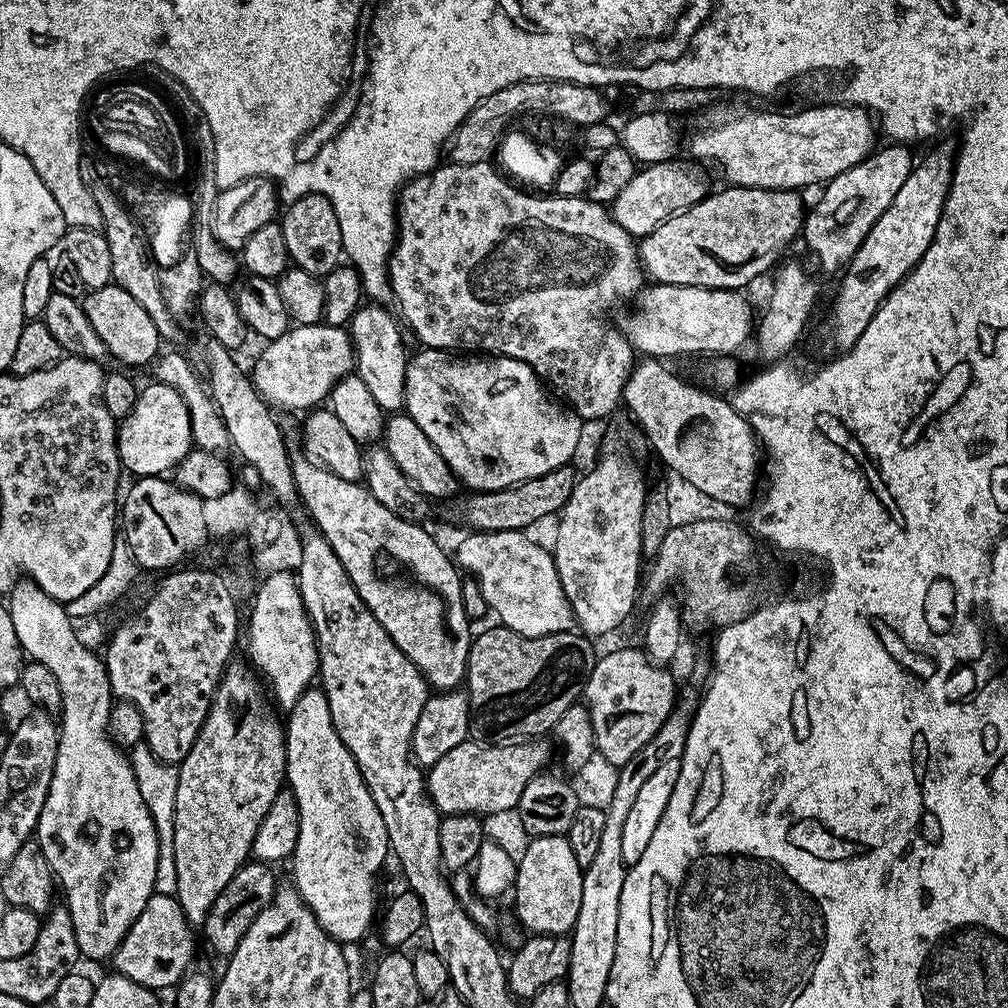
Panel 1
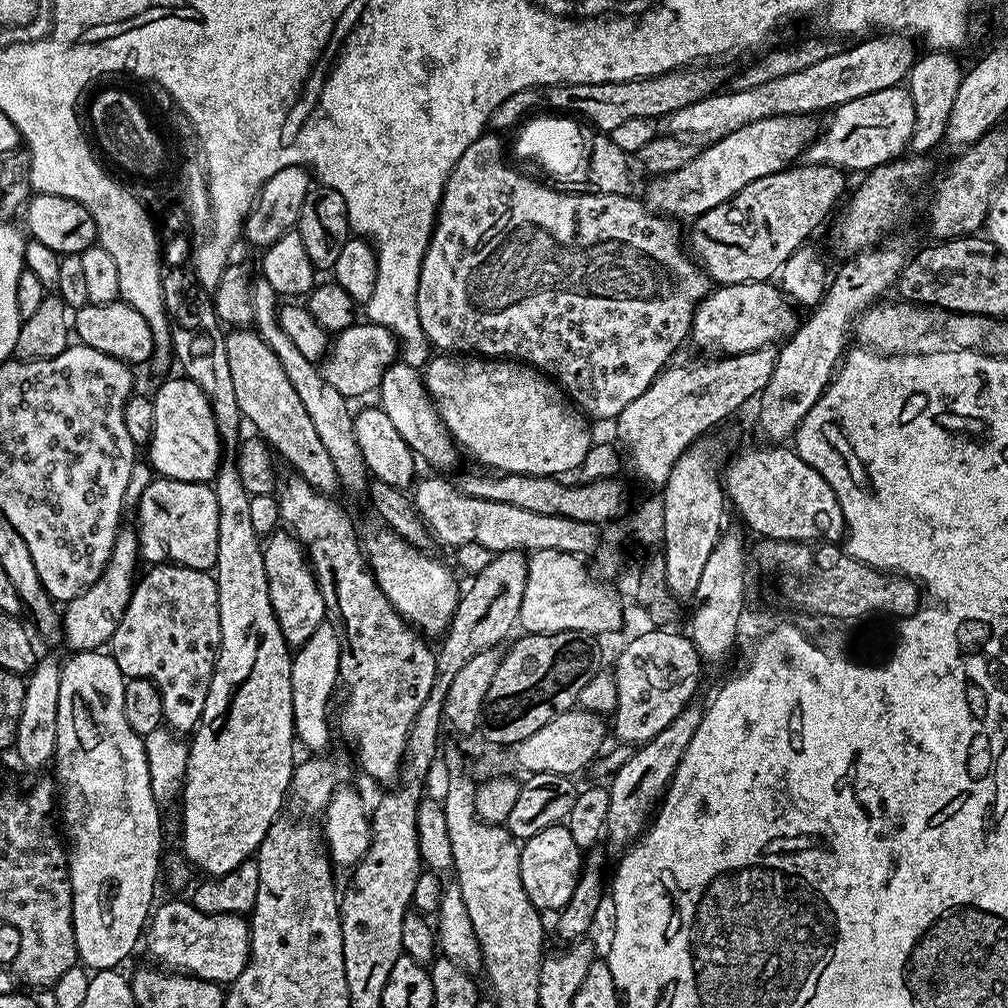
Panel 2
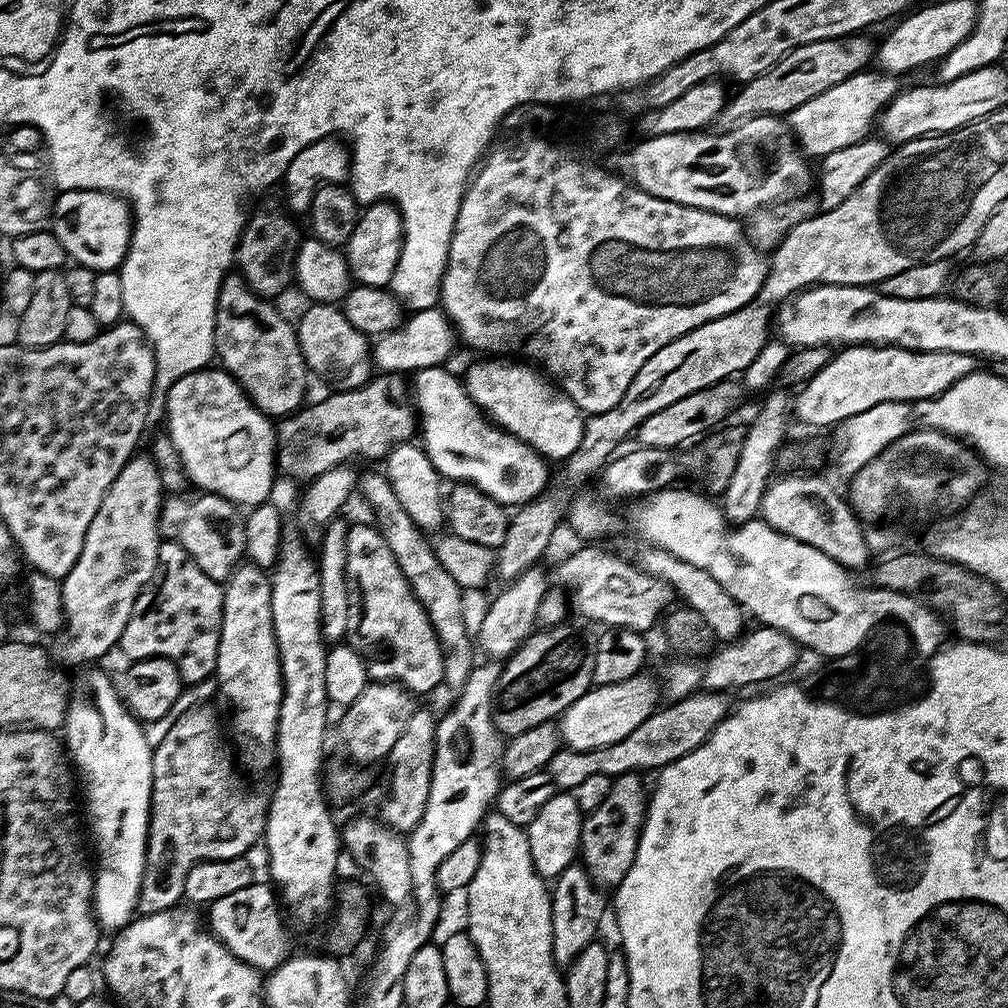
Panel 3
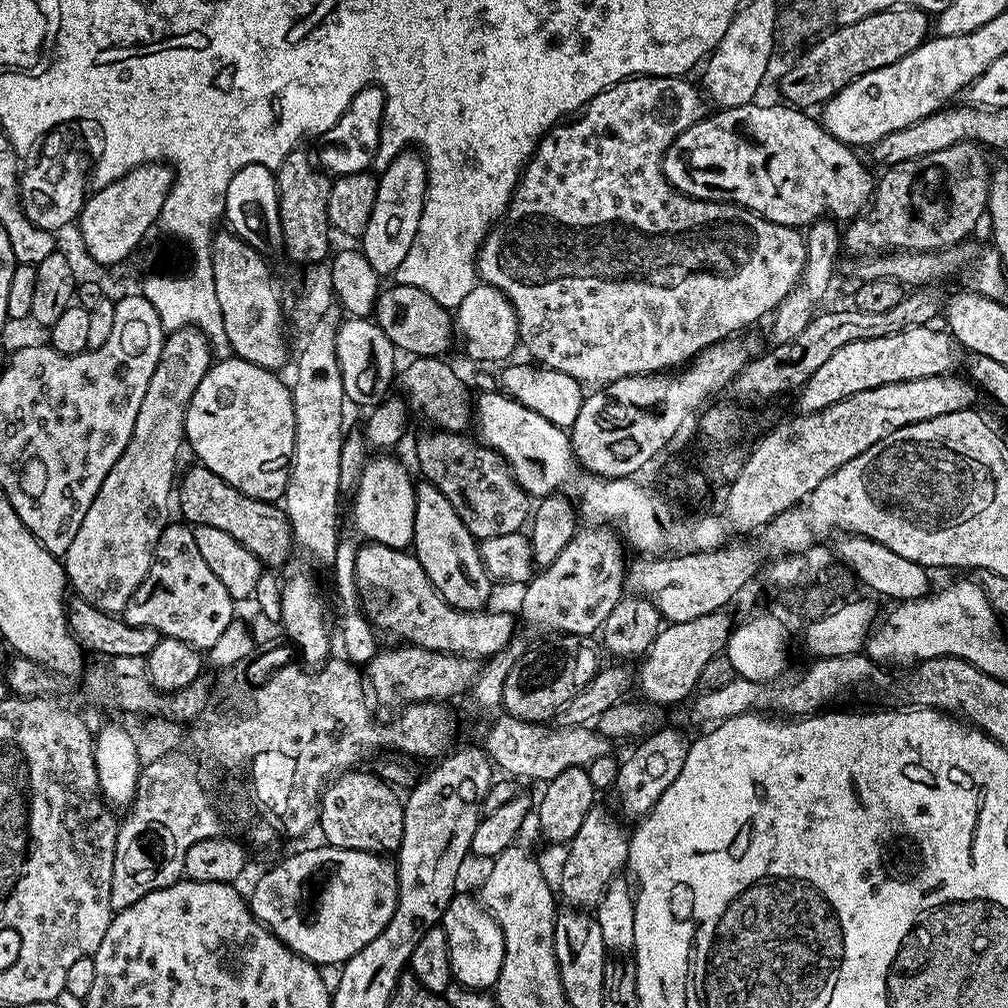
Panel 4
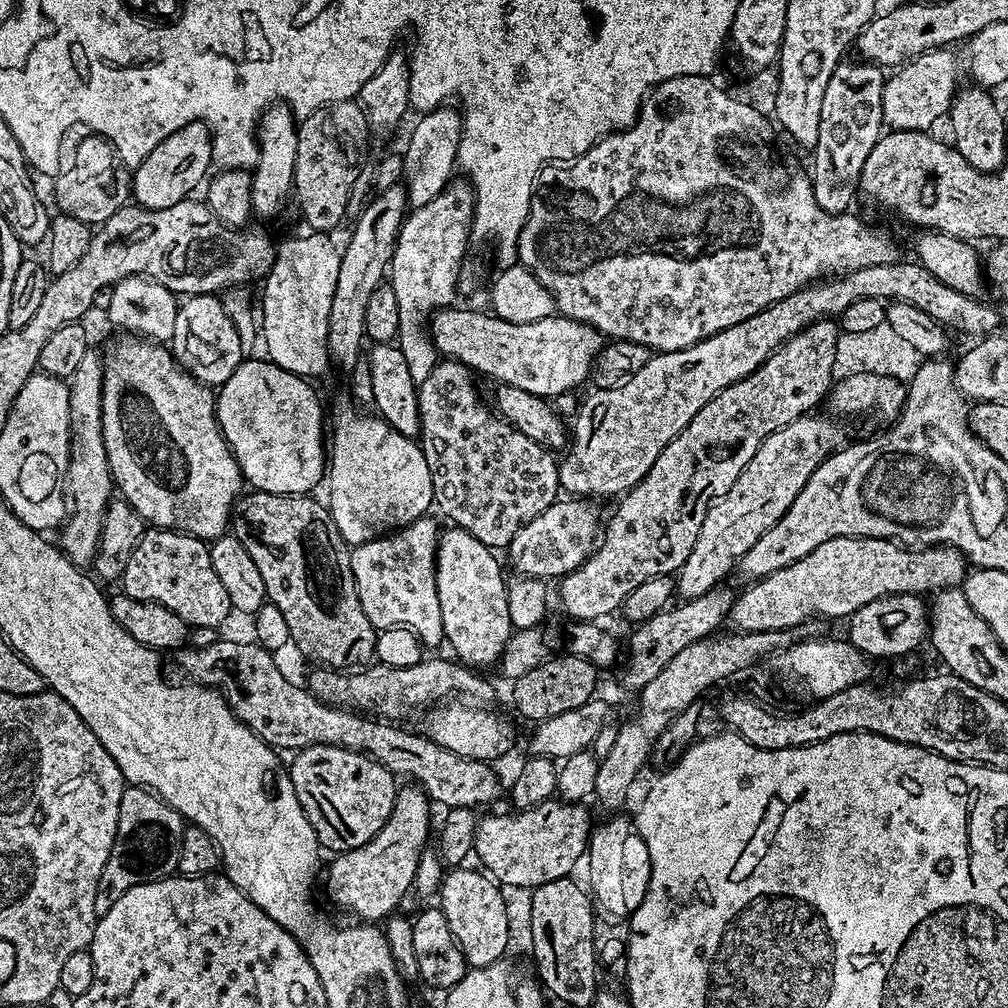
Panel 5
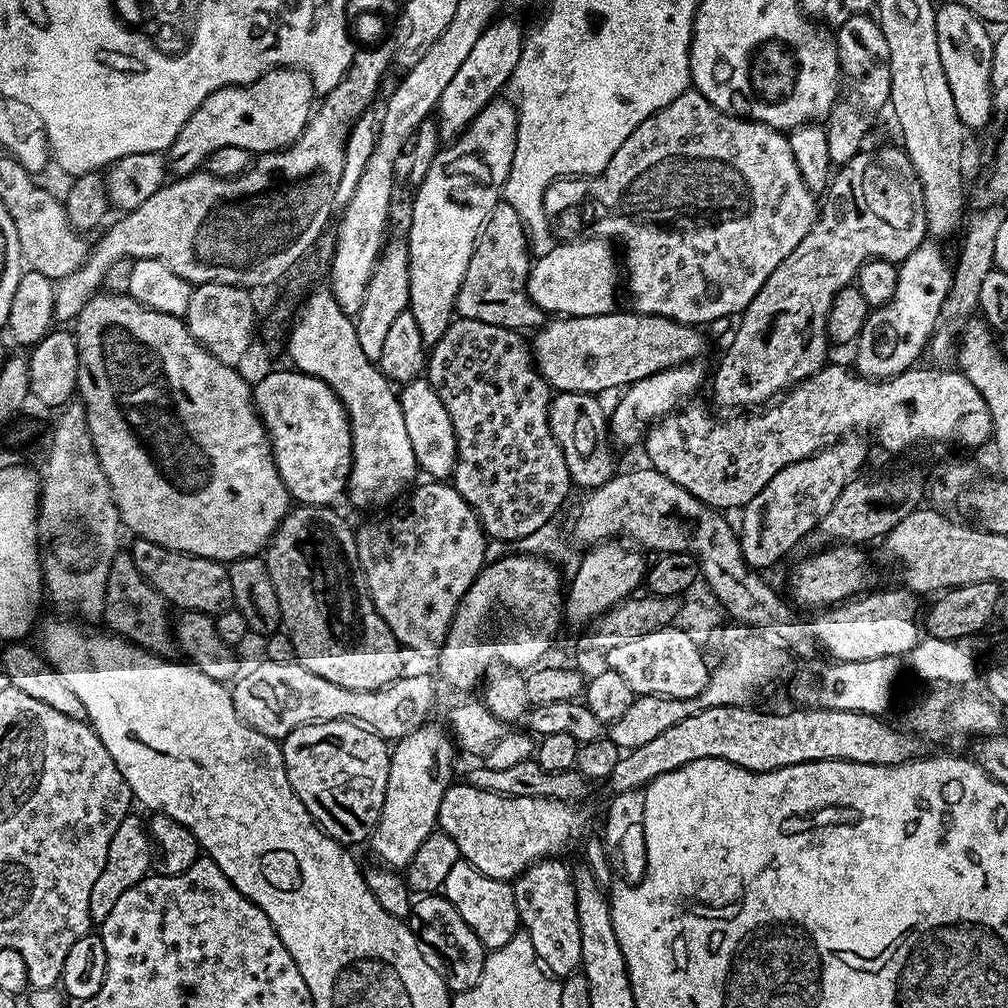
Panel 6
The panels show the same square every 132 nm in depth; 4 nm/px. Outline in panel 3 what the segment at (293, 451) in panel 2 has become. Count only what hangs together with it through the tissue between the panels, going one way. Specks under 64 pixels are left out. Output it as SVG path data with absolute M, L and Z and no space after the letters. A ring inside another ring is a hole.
M239 274L225 276L216 307L216 356L223 371L229 372L240 383L254 407L269 418L283 418L299 412L305 403L304 391L308 388L310 373L296 337L296 329L275 308L271 299L260 296Z

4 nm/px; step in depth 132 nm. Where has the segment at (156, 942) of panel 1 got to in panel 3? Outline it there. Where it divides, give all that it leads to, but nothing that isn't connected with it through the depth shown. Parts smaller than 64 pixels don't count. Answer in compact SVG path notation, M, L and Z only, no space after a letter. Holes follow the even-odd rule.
M268 882L242 886L242 890L226 894L226 898L218 898L206 908L206 924L212 935L223 942L230 954L259 968L264 974L277 968L293 951L292 940L284 929L284 920L286 921L286 916L277 889Z

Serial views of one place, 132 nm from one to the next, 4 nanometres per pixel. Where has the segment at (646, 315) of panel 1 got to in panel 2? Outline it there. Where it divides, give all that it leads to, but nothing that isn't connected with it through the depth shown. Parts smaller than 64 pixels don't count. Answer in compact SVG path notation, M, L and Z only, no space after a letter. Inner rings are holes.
M757 282L754 284L725 284L716 286L704 297L704 301L696 308L692 315L691 339L705 344L708 348L721 348L724 354L749 352L759 348L767 348L783 341L792 335L798 327L796 320L797 309L793 307L787 296L772 282Z

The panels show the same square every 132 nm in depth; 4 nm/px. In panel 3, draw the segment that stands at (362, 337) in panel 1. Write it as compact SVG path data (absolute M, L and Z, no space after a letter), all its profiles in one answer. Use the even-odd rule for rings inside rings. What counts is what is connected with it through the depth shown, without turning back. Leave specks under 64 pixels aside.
M421 368L410 384L418 432L424 435L422 447L436 471L445 481L473 484L505 506L526 505L542 495L550 484L549 461L517 436L493 424L472 401L461 377L446 369Z

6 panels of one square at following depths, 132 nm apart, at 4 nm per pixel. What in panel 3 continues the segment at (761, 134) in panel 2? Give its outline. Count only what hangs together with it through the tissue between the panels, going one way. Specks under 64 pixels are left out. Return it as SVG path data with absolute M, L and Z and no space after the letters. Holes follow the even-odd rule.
M865 70L846 78L846 82L838 82L838 86L830 86L818 98L810 98L810 102L802 102L802 106L795 108L793 112L787 113L786 123L803 155L808 158L822 158L834 150L842 150L842 146L854 146L854 142L865 139L868 132L873 131L878 117L884 108L891 102L898 91L896 85L897 77L883 70Z

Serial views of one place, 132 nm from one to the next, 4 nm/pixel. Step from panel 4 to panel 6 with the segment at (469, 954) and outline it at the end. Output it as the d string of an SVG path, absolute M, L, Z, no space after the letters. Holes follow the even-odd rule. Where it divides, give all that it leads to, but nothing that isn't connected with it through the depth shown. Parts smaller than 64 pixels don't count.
M461 858L454 862L450 874L442 889L443 896L462 914L462 922L478 934L478 938L484 943L485 949L501 948L515 941L516 931L521 931L522 925L518 906L514 902L514 890L512 884L506 880L490 878L482 874L473 864Z

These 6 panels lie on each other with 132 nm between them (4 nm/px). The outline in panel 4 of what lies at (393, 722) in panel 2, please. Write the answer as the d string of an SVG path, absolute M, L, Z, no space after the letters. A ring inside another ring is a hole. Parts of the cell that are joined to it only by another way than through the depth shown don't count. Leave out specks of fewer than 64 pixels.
M364 542L356 549L356 585L363 600L363 611L367 619L381 632L389 632L392 636L401 636L408 646L434 650L435 652L450 652L461 658L489 658L503 650L518 632L518 620L508 612L460 612L450 606L442 598L442 594L426 578L426 570L418 562L418 558L403 548L391 548L371 542Z

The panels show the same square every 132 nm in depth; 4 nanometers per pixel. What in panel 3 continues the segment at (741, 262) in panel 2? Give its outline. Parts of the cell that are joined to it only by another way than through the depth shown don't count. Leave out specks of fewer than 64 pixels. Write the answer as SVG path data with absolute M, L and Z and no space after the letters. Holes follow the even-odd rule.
M883 138L872 139L859 140L854 142L854 146L842 146L842 150L834 150L822 157L819 161L820 172L818 168L820 205L817 208L815 202L808 200L809 198L797 198L787 206L773 206L754 212L746 224L748 239L761 250L771 250L779 244L780 239L786 235L792 225L800 220L805 220L808 216L817 215L818 208L820 212L825 212L838 206L838 202L846 202L846 198L850 198L850 194L854 194L857 186L866 182L866 178L870 178L870 174L874 174L874 170L878 170L878 166L882 166L882 162L886 162L890 151L889 141Z

